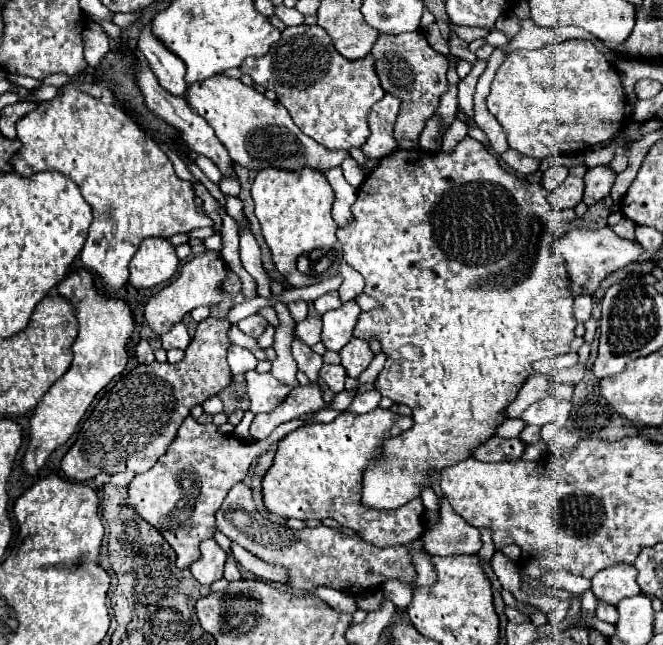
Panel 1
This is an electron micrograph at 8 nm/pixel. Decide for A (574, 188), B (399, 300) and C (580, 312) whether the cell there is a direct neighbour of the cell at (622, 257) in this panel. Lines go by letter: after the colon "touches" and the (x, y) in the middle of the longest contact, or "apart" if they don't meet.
A: apart
B: touches (565, 265)
C: touches (584, 294)

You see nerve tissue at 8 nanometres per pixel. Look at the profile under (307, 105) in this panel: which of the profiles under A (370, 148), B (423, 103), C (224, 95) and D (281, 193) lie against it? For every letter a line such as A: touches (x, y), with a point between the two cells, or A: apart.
A: touches (368, 119)
B: touches (377, 74)
C: touches (304, 133)
D: apart

